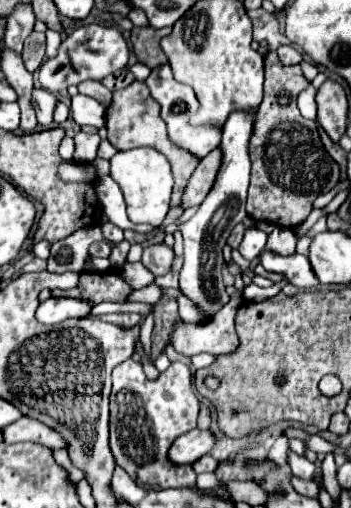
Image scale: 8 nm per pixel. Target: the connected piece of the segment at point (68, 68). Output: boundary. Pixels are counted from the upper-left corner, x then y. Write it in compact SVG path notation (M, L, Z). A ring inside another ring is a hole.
M84 25L76 29L66 41L62 41L58 55L48 59L40 67L40 83L48 91L64 91L68 85L78 85L84 79L104 79L106 75L120 71L128 65L130 47L122 33L116 27L102 27L102 25Z

